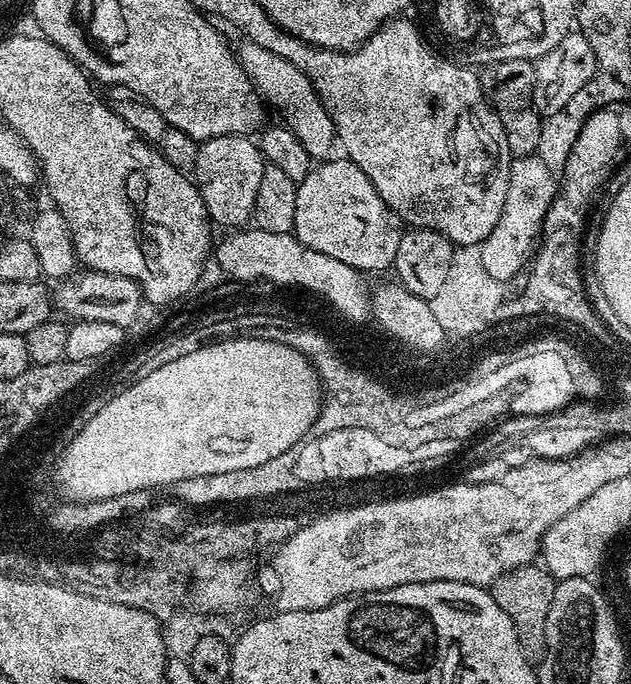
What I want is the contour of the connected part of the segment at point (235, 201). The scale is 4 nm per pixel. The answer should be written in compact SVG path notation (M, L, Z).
M219 136L203 141L197 150L194 183L213 225L236 230L253 219L258 186L266 161L248 136Z

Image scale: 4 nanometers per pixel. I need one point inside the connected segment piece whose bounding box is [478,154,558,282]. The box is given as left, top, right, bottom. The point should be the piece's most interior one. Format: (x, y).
(532, 190)

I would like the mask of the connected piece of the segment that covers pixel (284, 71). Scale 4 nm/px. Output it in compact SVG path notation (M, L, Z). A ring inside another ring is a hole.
M244 40L238 48L238 59L242 70L250 78L253 88L269 105L272 104L280 111L283 123L306 146L306 154L313 158L324 158L329 155L332 143L337 143L336 127L326 110L326 106L320 100L320 95L314 90L310 78L298 70L292 62L286 62L286 58L278 58L278 54L270 54L270 50L262 50L254 42Z

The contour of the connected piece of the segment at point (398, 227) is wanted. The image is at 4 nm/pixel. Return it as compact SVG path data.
M347 158L332 159L317 163L307 178L299 181L291 231L306 246L336 258L360 273L384 272L387 268L389 271L395 265L398 242L402 235L402 221L398 213L381 198L370 178L366 178L356 163Z

